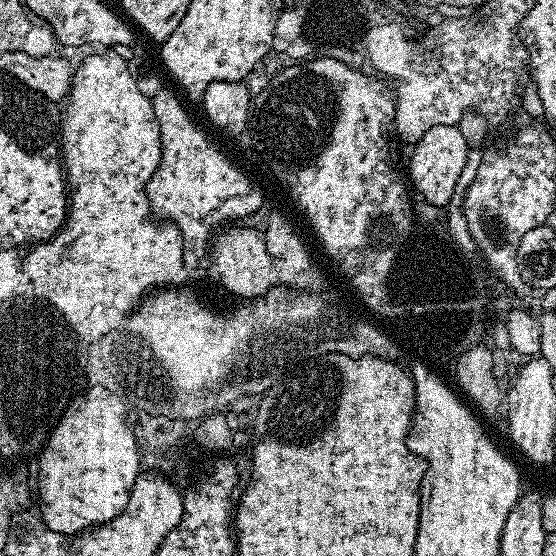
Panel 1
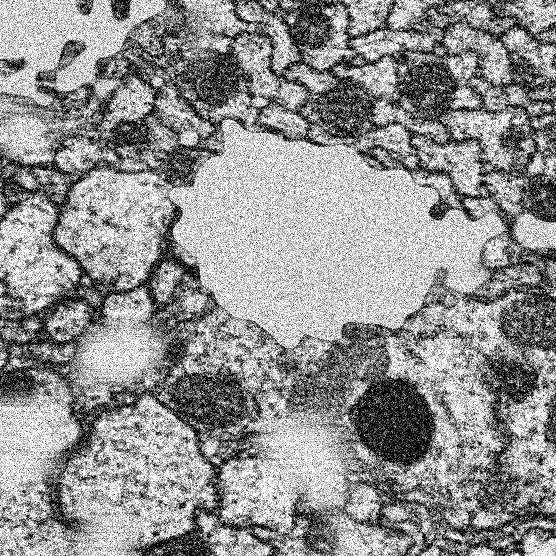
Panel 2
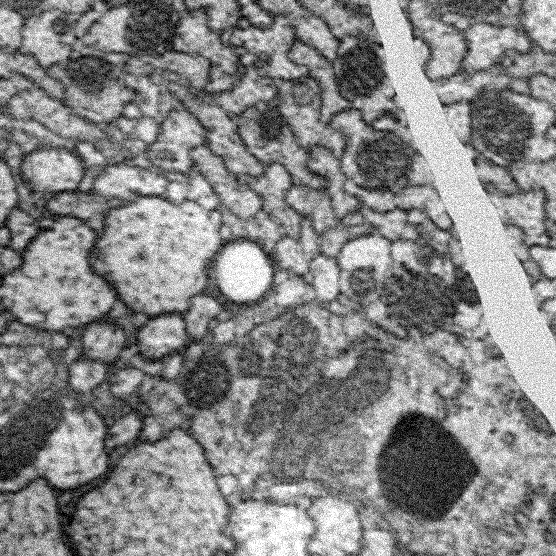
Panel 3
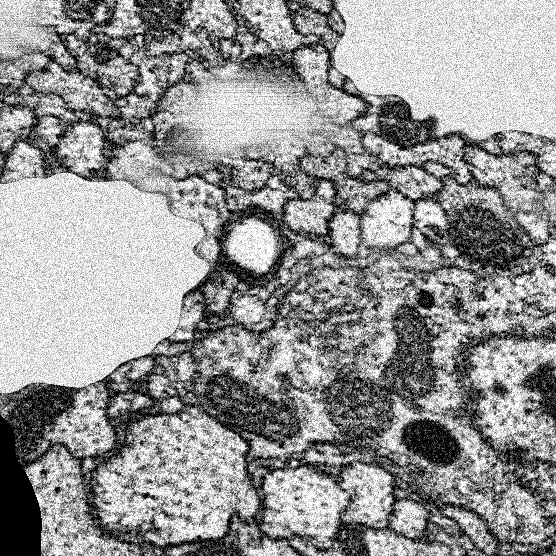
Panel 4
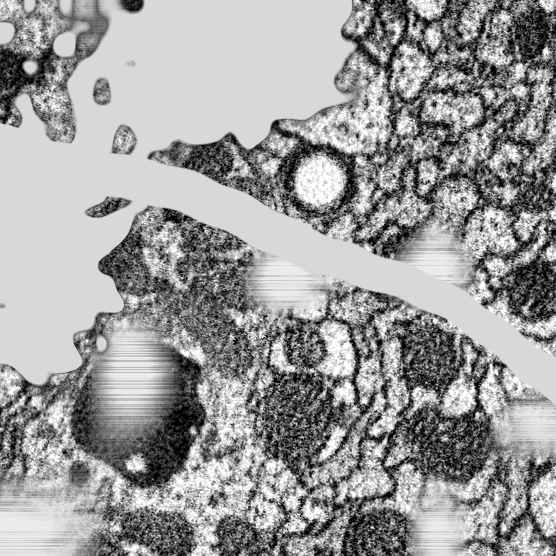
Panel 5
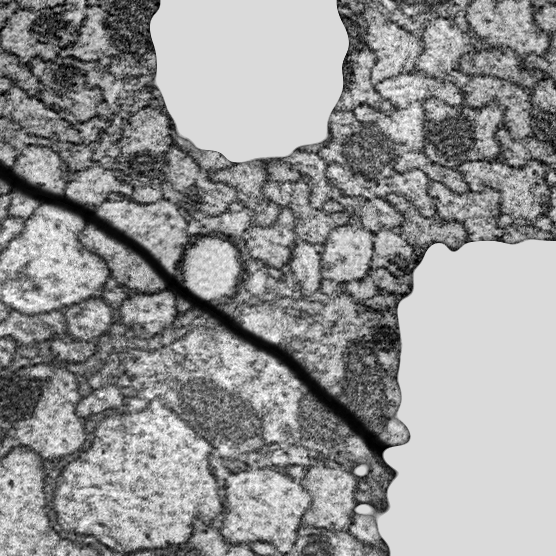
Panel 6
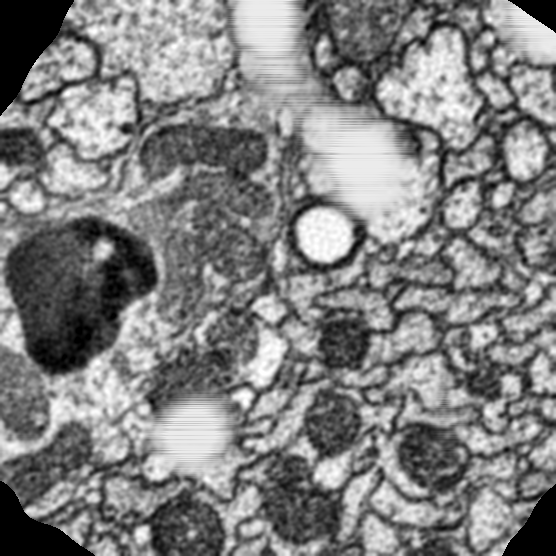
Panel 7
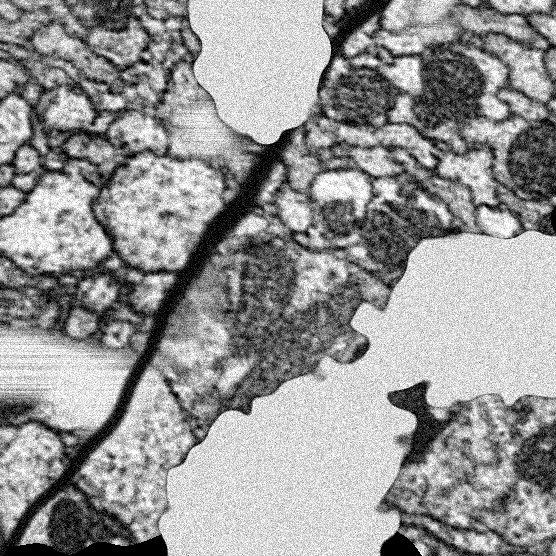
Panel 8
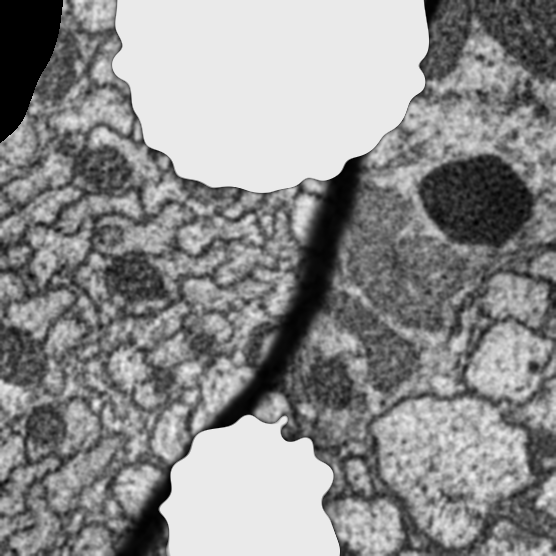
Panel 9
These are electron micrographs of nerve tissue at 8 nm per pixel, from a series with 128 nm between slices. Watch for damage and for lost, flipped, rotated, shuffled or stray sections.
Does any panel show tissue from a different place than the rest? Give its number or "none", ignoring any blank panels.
1

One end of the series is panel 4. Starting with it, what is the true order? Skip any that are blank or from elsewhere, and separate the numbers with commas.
4, 6, 2, 9, 3, 8, 5, 7

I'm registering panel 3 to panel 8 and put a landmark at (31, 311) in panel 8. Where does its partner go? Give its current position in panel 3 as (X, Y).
(42, 366)

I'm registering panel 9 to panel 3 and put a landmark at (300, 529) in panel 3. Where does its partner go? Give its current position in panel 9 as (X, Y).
(511, 332)

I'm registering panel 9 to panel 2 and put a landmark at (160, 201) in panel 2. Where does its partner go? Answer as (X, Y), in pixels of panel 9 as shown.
(236, 377)

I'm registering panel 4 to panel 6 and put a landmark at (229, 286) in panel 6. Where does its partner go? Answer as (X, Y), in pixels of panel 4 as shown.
(272, 258)

